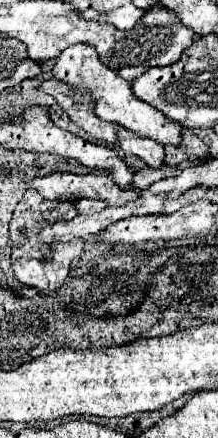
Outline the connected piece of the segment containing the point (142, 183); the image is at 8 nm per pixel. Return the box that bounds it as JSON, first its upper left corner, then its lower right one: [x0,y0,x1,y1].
[132,163,186,189]

